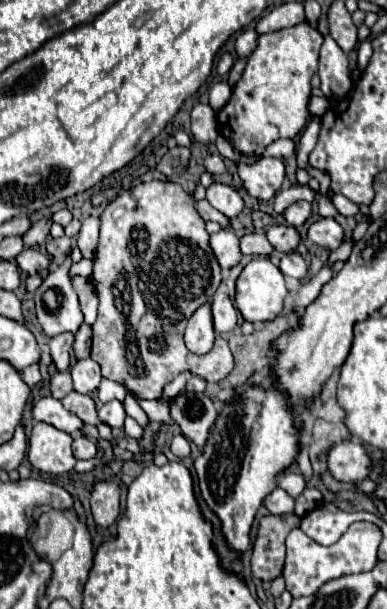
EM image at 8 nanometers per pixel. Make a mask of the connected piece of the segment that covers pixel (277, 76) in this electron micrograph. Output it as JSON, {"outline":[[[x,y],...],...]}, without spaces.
{"outline":[[[306,21],[258,35],[258,45],[250,53],[240,81],[234,85],[228,103],[216,113],[218,133],[226,137],[236,151],[248,157],[262,155],[276,139],[296,137],[304,129],[310,119],[310,77],[318,71],[320,47],[322,35]]]}

